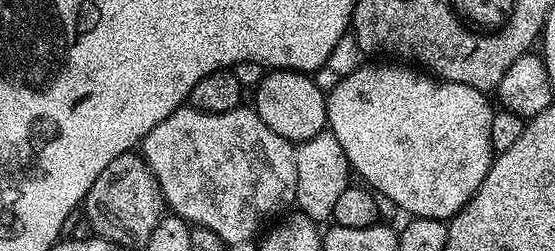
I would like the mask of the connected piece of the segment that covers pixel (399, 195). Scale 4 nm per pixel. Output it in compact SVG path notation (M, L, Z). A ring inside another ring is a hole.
M403 63L387 64L391 65L363 65L345 74L331 93L329 89L326 94L329 132L341 143L341 151L345 151L352 170L358 176L360 173L375 193L393 199L396 210L404 209L411 217L450 219L469 203L491 166L489 123L493 106L487 102L488 94L465 87L465 83L436 79Z

